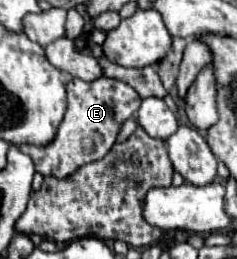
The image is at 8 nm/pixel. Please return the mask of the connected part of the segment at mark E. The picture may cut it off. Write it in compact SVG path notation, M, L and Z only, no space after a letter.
M104 76L94 82L72 78L66 86L66 92L68 92L68 110L56 132L56 138L46 146L20 145L20 150L34 160L36 172L40 172L42 176L64 178L66 174L72 174L80 166L104 158L114 146L124 122L138 112L142 102L142 98L136 94L134 88Z

